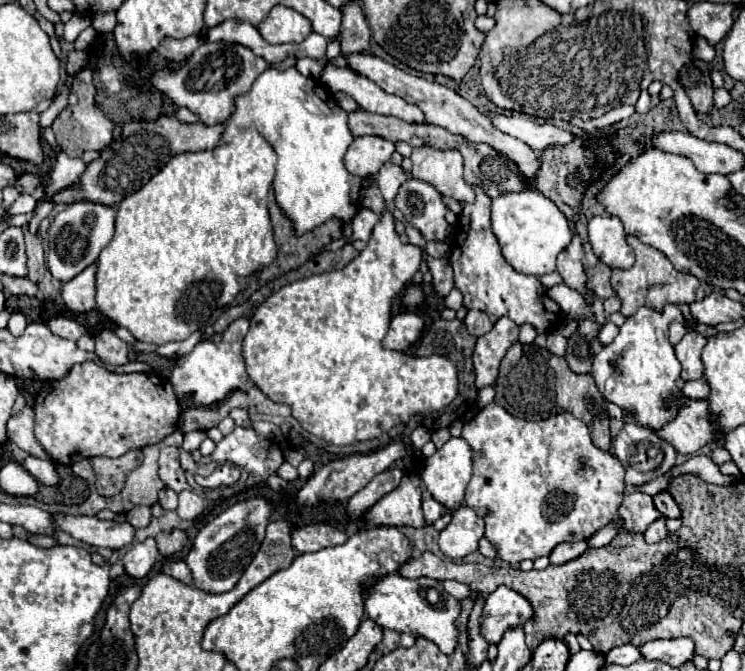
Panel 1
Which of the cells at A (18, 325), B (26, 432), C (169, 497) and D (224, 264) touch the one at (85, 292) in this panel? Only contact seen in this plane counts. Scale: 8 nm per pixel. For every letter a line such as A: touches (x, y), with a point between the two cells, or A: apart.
A: apart
B: apart
C: apart
D: touches (95, 285)

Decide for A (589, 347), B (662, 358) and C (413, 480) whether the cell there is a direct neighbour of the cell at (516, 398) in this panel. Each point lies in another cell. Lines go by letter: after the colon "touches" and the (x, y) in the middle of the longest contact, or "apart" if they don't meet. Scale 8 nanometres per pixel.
A: touches (572, 369)
B: touches (597, 387)
C: apart

